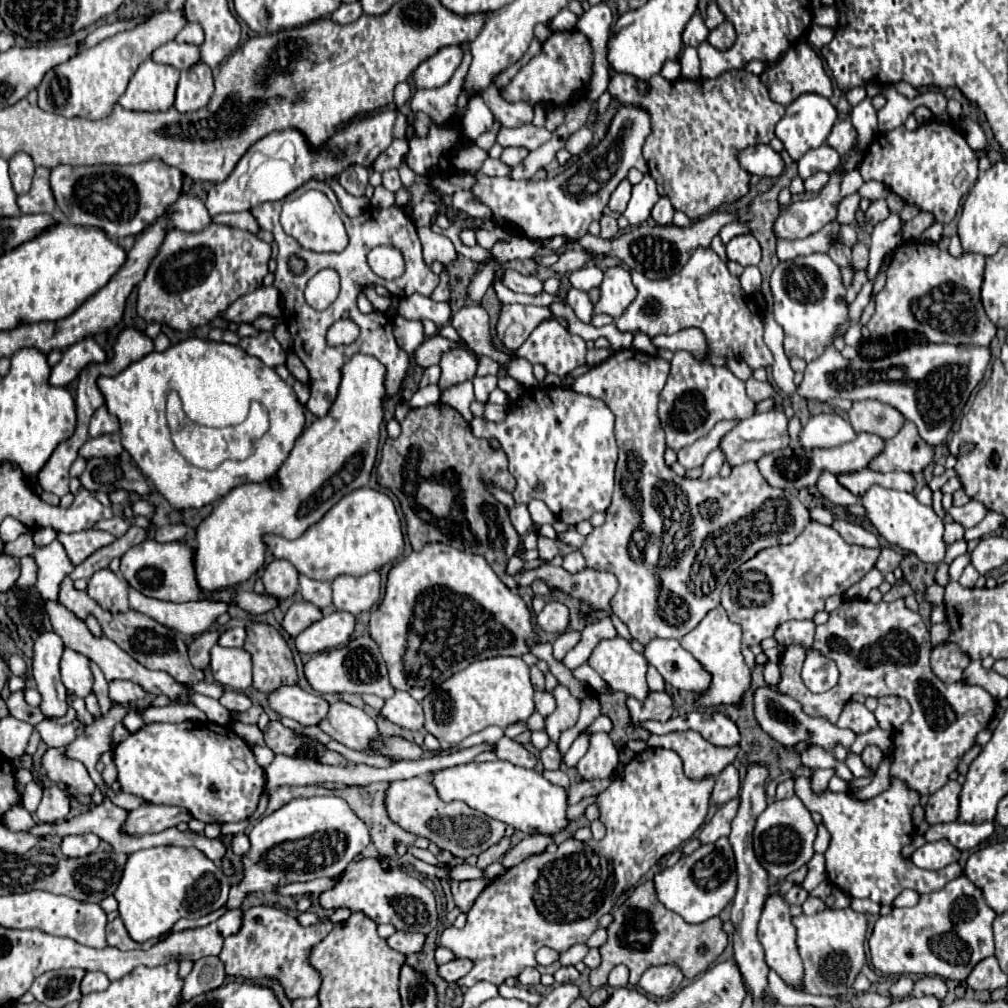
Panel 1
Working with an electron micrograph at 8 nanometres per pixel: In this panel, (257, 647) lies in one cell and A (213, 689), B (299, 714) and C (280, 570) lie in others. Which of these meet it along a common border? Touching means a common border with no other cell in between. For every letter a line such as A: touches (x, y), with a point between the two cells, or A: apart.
A: apart
B: touches (279, 688)
C: apart

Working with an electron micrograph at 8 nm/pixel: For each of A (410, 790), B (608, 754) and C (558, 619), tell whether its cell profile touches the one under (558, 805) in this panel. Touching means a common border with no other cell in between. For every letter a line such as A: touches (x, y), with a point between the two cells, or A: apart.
A: touches (470, 807)
B: apart
C: apart

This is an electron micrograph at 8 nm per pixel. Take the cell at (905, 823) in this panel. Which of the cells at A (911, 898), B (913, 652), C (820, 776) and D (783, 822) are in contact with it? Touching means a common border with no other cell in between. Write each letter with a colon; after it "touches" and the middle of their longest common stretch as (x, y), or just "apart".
A: touches (903, 890)
B: touches (906, 785)
C: touches (816, 792)
D: touches (803, 803)

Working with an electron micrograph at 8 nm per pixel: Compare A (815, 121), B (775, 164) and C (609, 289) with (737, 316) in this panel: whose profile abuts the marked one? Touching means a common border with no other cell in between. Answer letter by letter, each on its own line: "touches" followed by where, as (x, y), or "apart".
A: apart
B: apart
C: touches (634, 297)

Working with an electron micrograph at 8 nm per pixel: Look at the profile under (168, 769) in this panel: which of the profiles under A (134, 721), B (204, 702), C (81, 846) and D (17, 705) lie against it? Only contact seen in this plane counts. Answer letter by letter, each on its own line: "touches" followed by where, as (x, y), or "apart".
A: touches (138, 729)
B: touches (216, 723)
C: apart
D: apart

